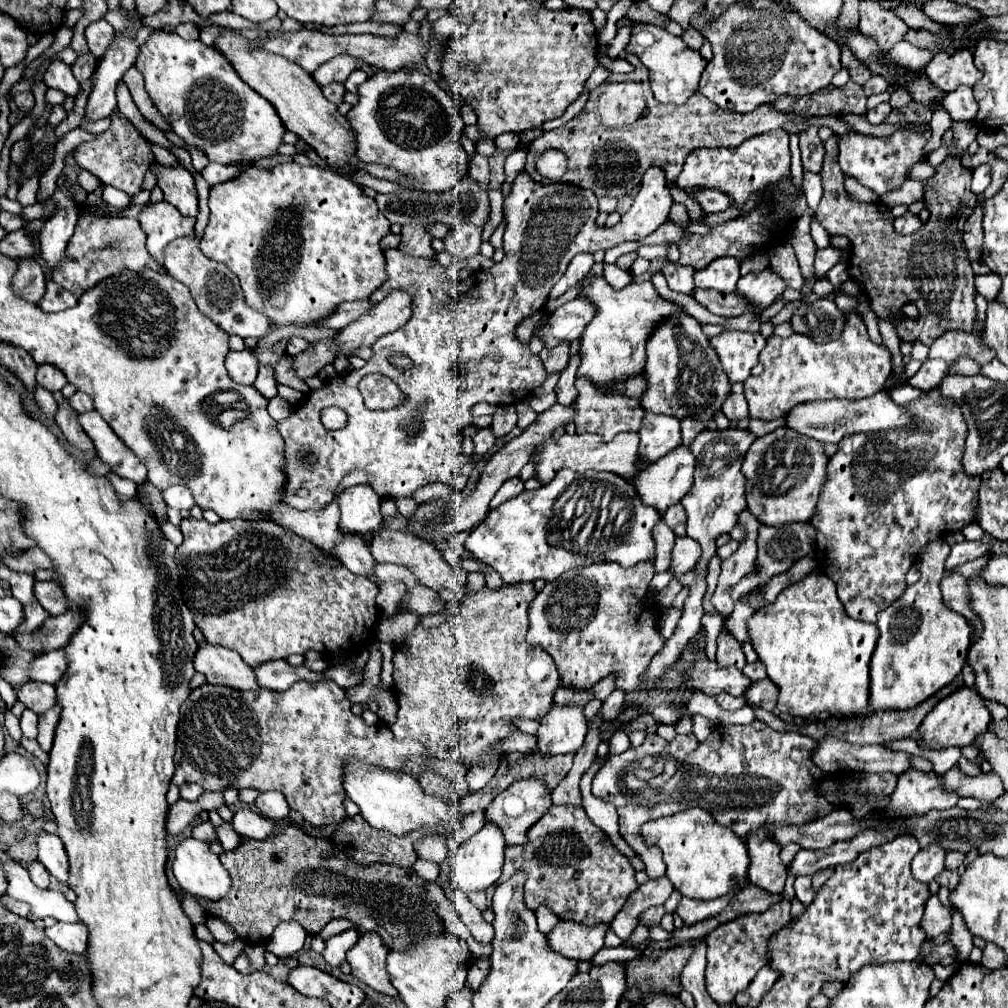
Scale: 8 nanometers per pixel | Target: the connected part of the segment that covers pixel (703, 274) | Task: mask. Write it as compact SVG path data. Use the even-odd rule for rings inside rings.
M717 258L707 268L695 272L697 288L713 288L719 292L733 292L739 280L739 262L733 258Z

